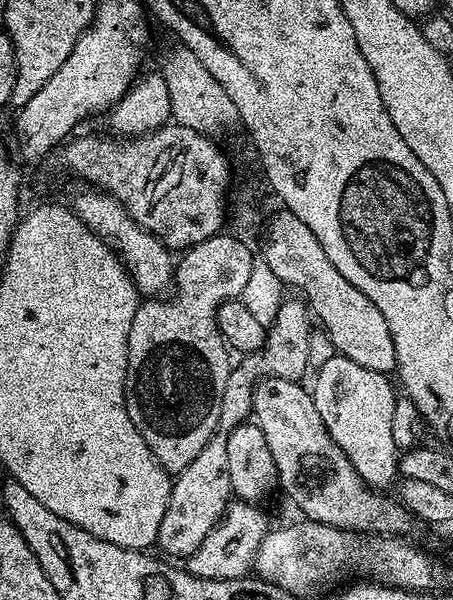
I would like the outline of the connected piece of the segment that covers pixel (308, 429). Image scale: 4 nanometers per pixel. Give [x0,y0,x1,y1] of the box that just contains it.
[252,377,413,536]

